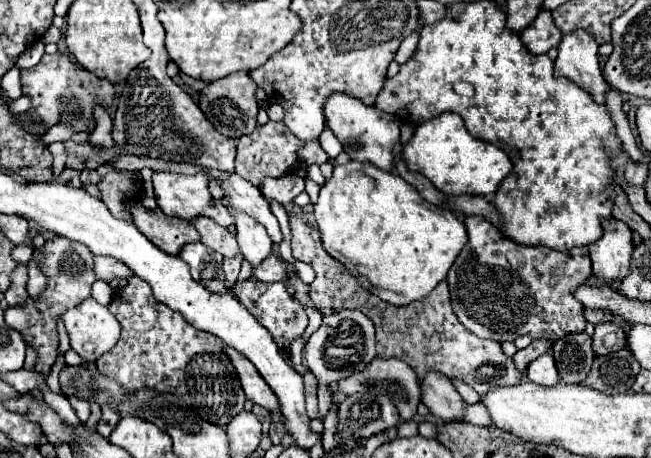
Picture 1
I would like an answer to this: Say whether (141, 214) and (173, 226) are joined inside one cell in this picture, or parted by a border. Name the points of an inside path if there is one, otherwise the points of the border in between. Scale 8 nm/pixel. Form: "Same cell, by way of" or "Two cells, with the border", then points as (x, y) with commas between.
Same cell, by way of (157, 222)

